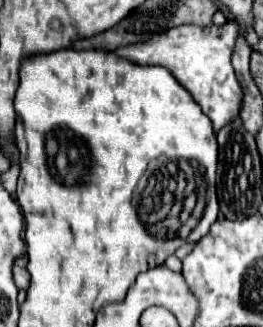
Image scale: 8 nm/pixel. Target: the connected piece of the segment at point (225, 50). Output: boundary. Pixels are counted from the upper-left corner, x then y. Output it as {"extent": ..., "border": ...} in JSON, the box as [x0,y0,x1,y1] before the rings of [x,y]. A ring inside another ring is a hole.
{"extent":[114,22,242,132],"border":[[[226,22],[224,26],[178,26],[168,32],[156,34],[154,38],[130,46],[116,48],[114,54],[126,60],[132,60],[140,66],[164,66],[172,72],[172,76],[192,94],[192,98],[202,106],[202,112],[214,124],[218,132],[234,114],[240,112],[242,90],[238,80],[234,78],[234,70],[230,64],[234,40],[238,36],[238,24]]]}

